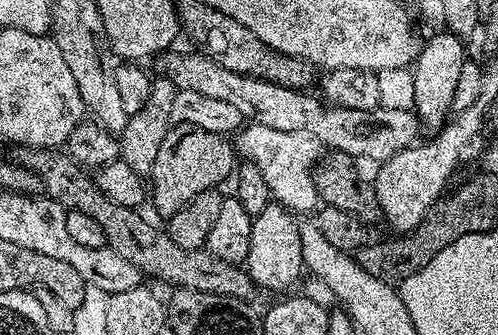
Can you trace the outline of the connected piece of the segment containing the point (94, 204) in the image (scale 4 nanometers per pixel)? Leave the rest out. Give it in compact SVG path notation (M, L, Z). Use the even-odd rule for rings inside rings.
M34 148L27 153L27 167L32 175L37 176L44 183L44 192L56 200L69 212L81 212L89 218L94 218L98 226L102 226L102 234L107 247L114 249L126 262L134 262L134 266L145 277L157 276L166 280L176 288L189 288L206 294L229 296L235 300L256 302L262 296L261 289L257 288L250 274L241 265L227 264L216 256L211 256L207 250L187 252L182 246L174 246L167 231L147 224L135 208L127 208L114 202L91 179L88 180L80 173L81 165L73 160L64 150L49 150Z

